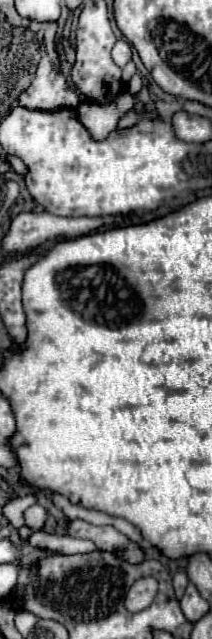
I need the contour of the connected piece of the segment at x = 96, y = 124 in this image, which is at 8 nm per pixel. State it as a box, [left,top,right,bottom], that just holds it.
[77,91,135,137]

